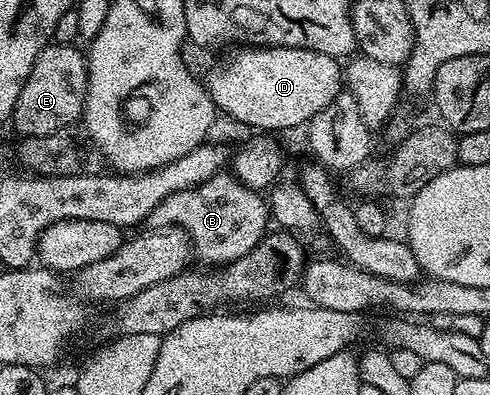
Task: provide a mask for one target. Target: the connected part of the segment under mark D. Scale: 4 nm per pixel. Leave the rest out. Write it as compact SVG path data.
M246 47L236 51L225 65L216 65L212 74L206 77L206 88L216 104L217 110L236 121L253 125L256 131L276 131L272 129L292 129L295 125L307 126L322 107L326 107L342 91L342 65L322 51L309 49L270 49L267 47Z

